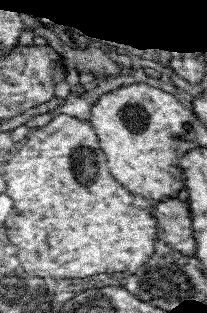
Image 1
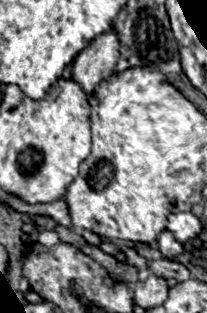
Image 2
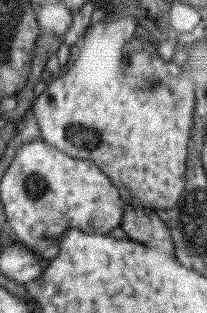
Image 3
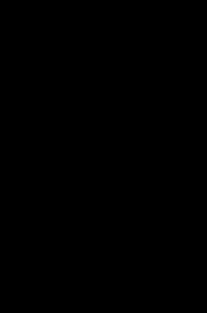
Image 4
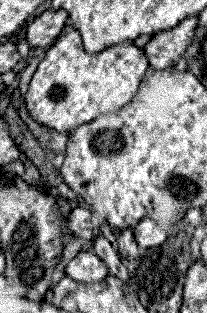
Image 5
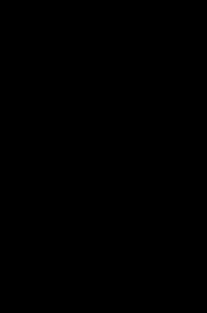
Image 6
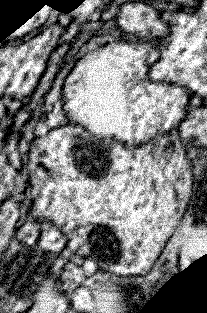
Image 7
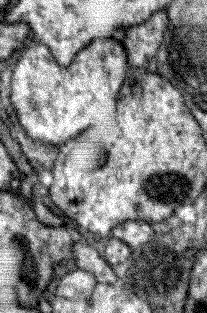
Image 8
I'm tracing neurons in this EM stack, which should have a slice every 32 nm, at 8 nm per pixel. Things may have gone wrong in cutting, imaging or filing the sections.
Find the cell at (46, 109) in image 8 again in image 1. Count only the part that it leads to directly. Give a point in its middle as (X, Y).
(143, 131)

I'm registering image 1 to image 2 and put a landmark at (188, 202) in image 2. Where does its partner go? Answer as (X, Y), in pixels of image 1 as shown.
(12, 227)

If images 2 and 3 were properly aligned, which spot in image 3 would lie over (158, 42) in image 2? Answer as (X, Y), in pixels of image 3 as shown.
(201, 212)

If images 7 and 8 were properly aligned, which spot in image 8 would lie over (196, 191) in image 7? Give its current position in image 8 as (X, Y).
(179, 86)

